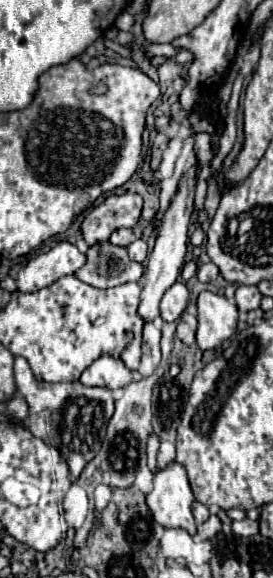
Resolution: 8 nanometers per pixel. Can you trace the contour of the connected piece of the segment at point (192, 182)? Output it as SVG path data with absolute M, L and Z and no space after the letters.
M192 167L184 179L184 185L174 195L174 199L164 215L162 227L156 237L156 245L154 245L148 265L144 269L144 289L142 289L142 301L138 307L138 315L142 317L142 321L154 321L160 315L158 303L160 303L162 295L166 293L166 289L178 279L178 275L184 267L186 245L188 245L188 227L190 227L190 219L192 219L192 211L194 211L194 191L196 191L196 169Z

